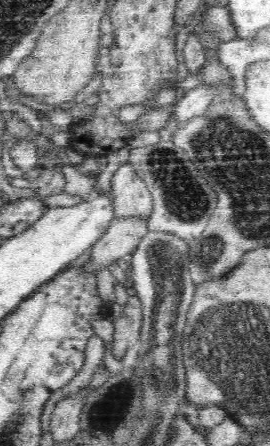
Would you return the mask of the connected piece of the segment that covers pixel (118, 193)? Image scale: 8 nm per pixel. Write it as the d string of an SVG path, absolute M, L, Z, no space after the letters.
M129 161L113 173L111 195L116 217L138 217L147 222L153 211L153 196Z

